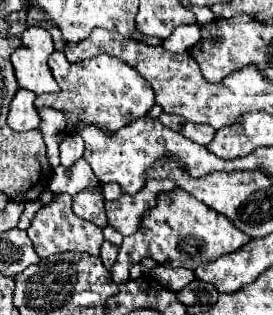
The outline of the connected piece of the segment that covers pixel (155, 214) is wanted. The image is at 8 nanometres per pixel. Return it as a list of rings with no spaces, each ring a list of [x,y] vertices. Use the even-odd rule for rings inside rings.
[[[181,188],[169,190],[169,194],[161,192],[155,208],[143,214],[137,234],[123,238],[117,262],[111,268],[111,276],[117,284],[125,282],[125,278],[129,278],[129,268],[147,256],[165,266],[183,266],[195,270],[205,262],[217,260],[221,254],[245,246],[245,242],[249,242],[247,234],[243,234],[233,222],[229,222],[229,218],[217,214],[215,210],[209,210],[209,206],[205,206],[203,202],[197,202],[189,192]]]

